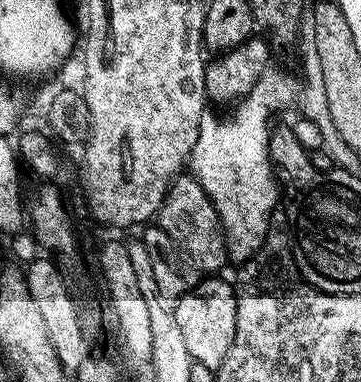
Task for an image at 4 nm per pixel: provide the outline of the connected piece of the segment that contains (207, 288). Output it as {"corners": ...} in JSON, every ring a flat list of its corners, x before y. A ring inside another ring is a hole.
{"corners":[[208,276,205,282,196,287,185,289,174,302,172,312,181,333,182,343,186,346,193,363,211,363,212,350,223,352,232,342,236,323,236,291,231,281,223,282,220,276]]}

